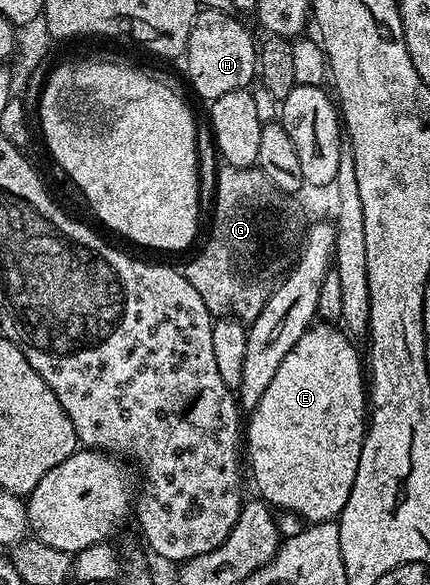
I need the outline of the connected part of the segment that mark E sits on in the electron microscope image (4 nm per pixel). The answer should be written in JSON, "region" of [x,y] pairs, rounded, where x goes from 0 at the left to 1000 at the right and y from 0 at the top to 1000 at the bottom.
{"region":[[[723,556],[707,576],[679,590],[679,603],[651,617],[642,644],[614,665],[614,679],[605,679],[595,699],[579,708],[567,733],[577,805],[591,810],[598,844],[630,868],[677,874],[712,887],[702,891],[714,896],[784,889],[809,856],[809,843],[819,843],[819,822],[828,822],[828,802],[837,795],[856,721],[856,655],[847,646],[844,609],[840,614],[814,586],[821,586],[816,574],[784,557]]]}

